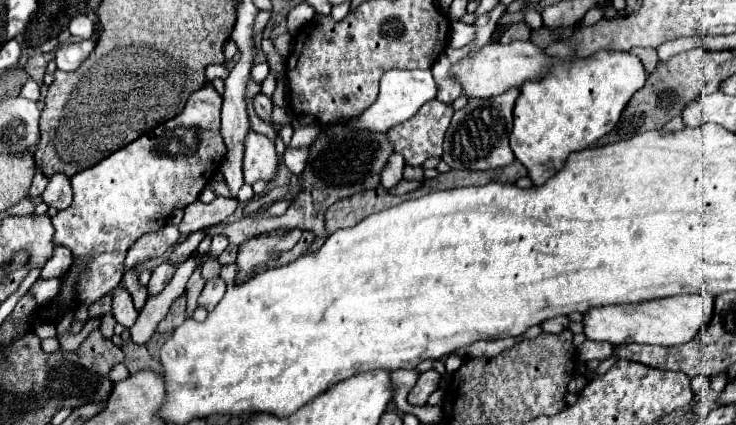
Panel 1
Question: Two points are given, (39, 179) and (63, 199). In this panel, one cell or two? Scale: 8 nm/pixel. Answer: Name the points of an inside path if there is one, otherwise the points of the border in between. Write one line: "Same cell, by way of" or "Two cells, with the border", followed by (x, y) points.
Two cells, with the border (41, 196), (43, 194), (43, 191), (45, 191), (45, 189), (47, 188), (50, 178)

